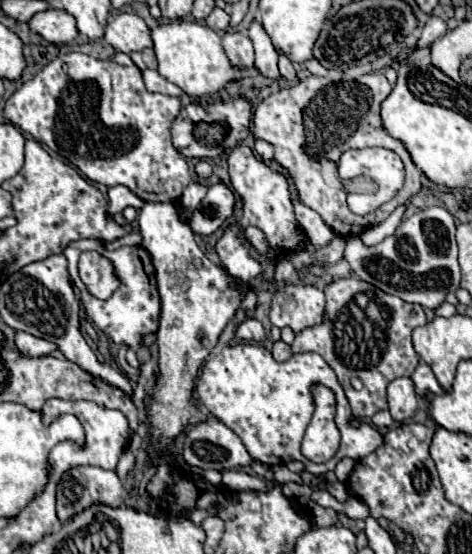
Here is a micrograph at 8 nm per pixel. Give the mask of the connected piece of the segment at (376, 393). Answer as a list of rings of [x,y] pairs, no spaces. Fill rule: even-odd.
[[[356,277],[338,279],[326,285],[324,293],[324,321],[300,331],[292,343],[292,353],[314,351],[322,355],[338,375],[352,413],[356,417],[372,417],[376,411],[386,409],[386,385],[396,377],[410,377],[420,361],[412,347],[410,333],[414,327],[426,325],[424,309],[394,295],[382,293]],[[352,379],[360,379],[362,389],[354,389]]]

